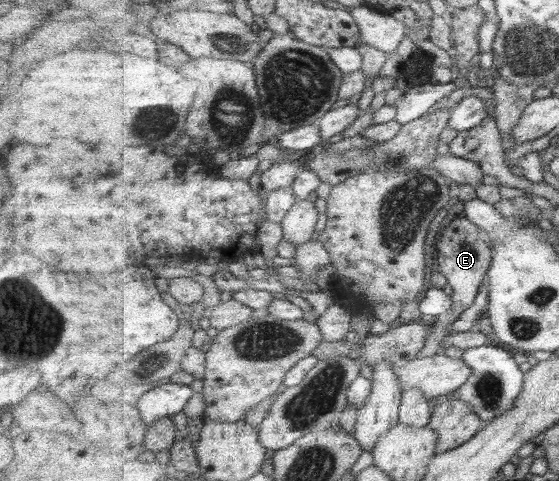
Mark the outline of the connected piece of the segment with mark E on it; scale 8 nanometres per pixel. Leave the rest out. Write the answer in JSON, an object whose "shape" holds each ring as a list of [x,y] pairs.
{"shape":[[[465,216],[454,219],[446,229],[438,235],[435,241],[438,251],[437,261],[441,268],[441,273],[448,279],[450,288],[453,293],[453,306],[448,312],[442,316],[436,316],[436,322],[432,324],[432,329],[427,337],[427,343],[416,359],[424,359],[434,355],[444,354],[444,341],[452,335],[449,327],[466,311],[474,305],[478,298],[481,287],[484,283],[484,277],[491,270],[490,263],[492,259],[492,251],[490,251],[490,243],[484,237],[483,232],[478,225],[474,224]]]}

